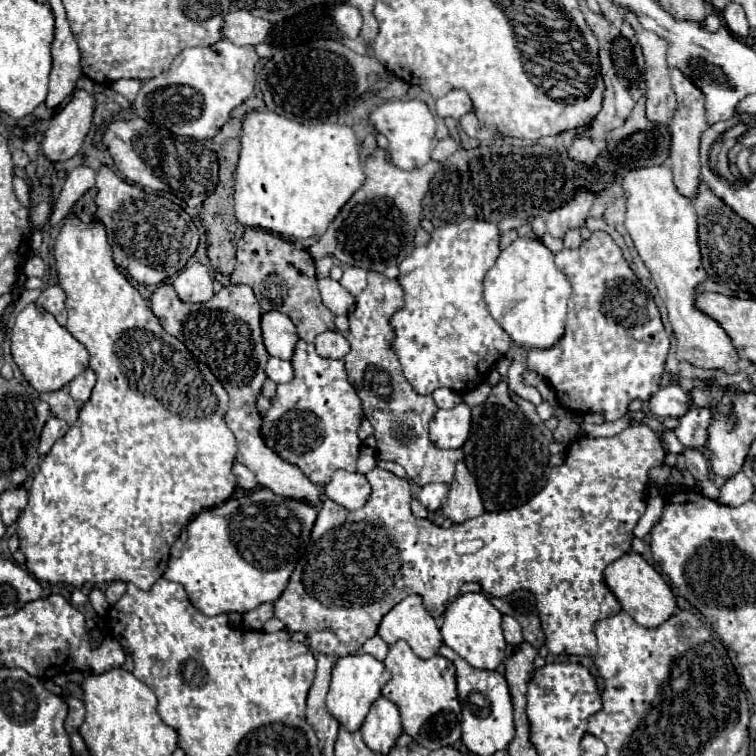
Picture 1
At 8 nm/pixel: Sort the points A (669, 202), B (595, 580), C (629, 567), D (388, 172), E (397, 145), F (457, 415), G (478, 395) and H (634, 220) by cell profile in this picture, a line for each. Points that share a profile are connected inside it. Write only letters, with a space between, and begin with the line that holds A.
A H
B
C
D
E
F
G

